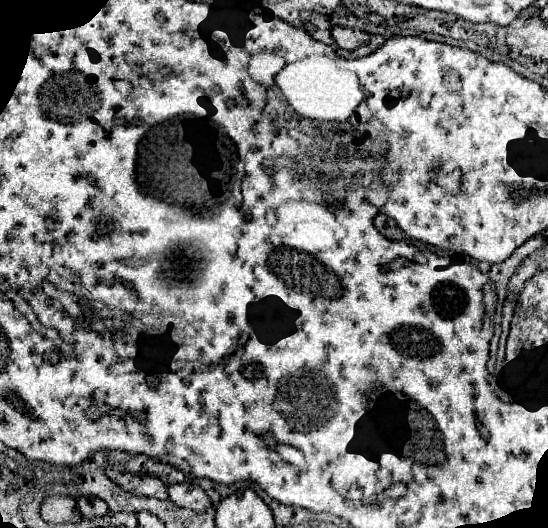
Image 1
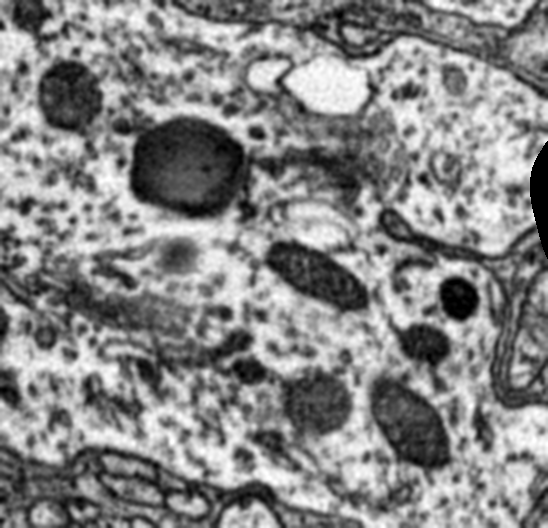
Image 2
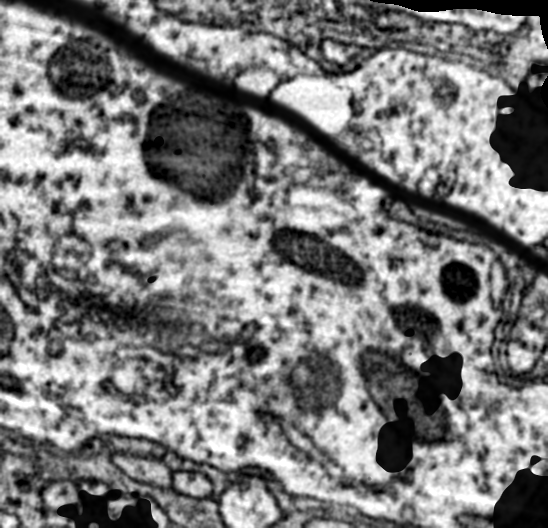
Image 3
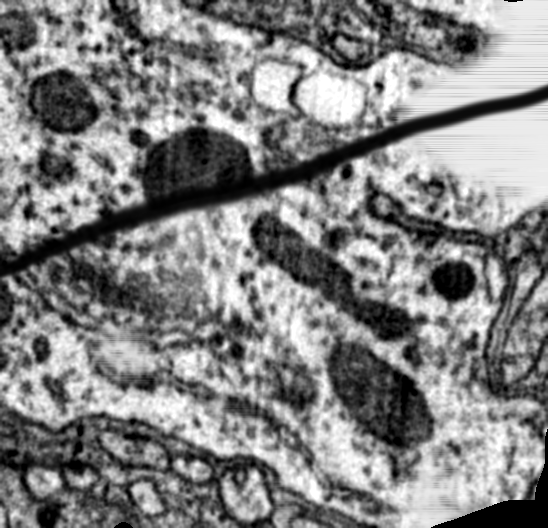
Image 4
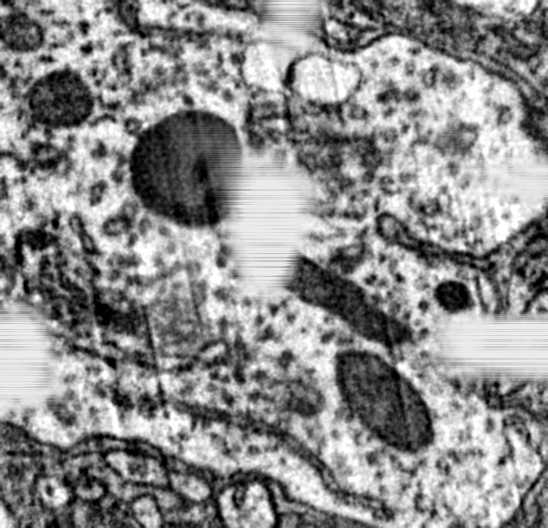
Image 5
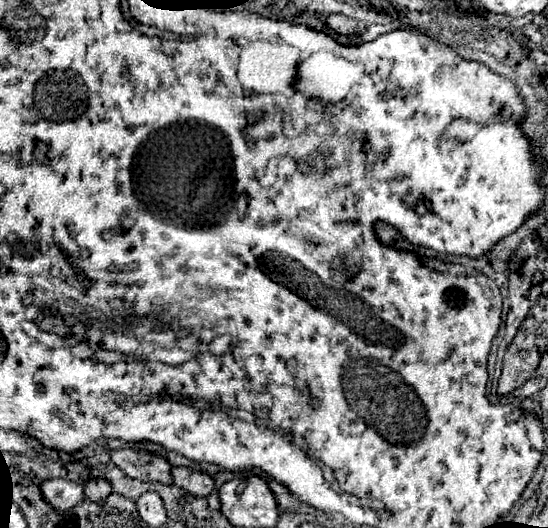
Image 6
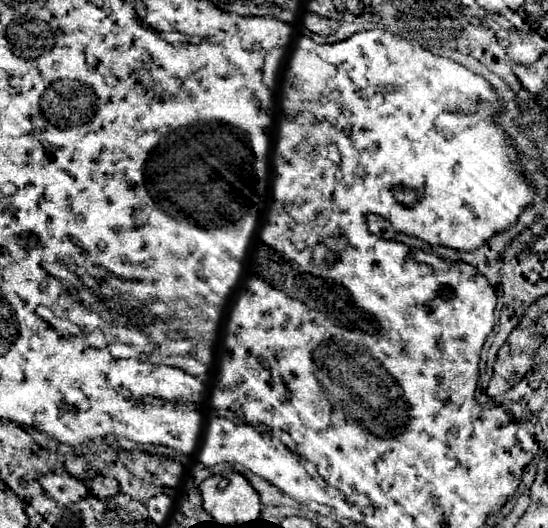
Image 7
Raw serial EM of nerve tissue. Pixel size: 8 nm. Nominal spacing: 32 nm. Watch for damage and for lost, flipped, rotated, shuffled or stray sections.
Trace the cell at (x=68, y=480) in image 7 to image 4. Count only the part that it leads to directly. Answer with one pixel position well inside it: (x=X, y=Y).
(x=40, y=482)

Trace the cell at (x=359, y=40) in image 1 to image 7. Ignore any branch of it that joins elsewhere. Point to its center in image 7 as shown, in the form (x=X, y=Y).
(x=320, y=25)

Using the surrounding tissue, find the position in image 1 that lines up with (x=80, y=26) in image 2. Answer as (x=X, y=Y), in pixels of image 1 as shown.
(x=76, y=33)

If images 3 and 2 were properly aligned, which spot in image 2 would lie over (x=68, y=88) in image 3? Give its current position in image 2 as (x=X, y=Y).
(x=57, y=114)

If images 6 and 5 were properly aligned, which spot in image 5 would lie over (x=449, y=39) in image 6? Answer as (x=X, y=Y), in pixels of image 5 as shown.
(x=441, y=42)

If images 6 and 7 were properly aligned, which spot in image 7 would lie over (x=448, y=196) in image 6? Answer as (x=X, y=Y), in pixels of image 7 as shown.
(x=442, y=192)

